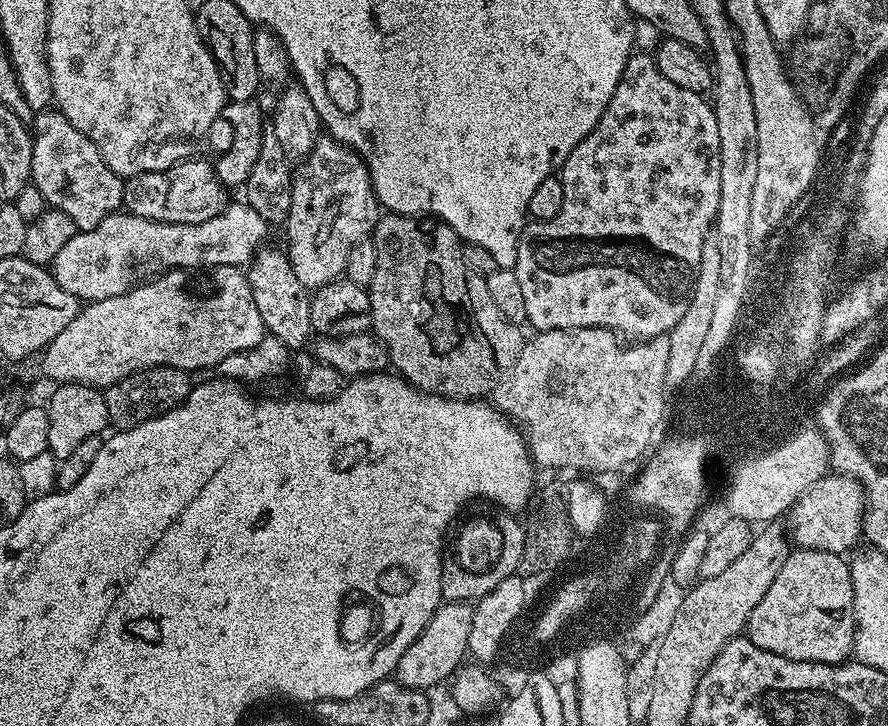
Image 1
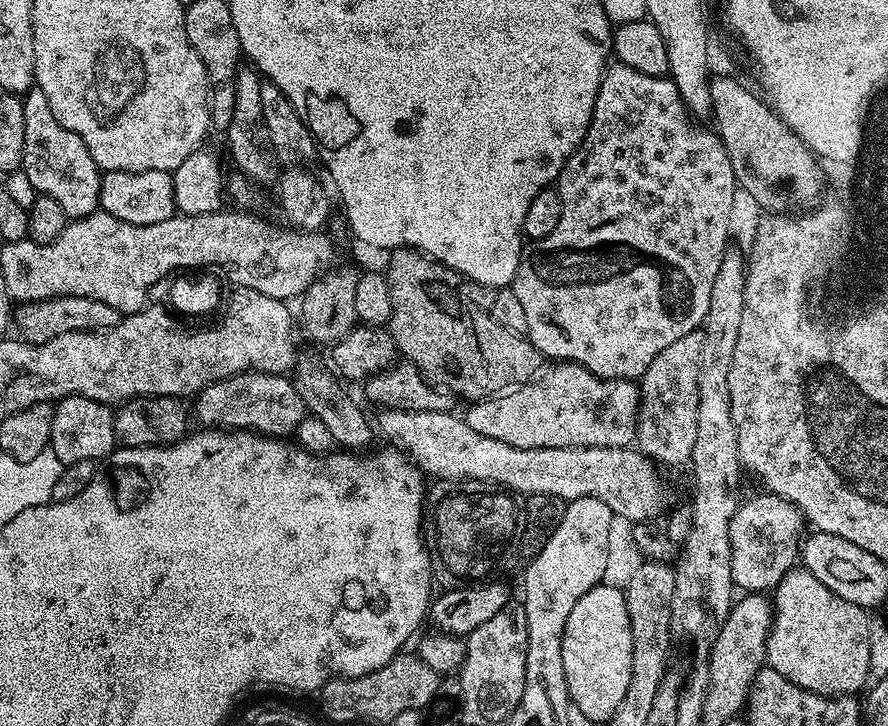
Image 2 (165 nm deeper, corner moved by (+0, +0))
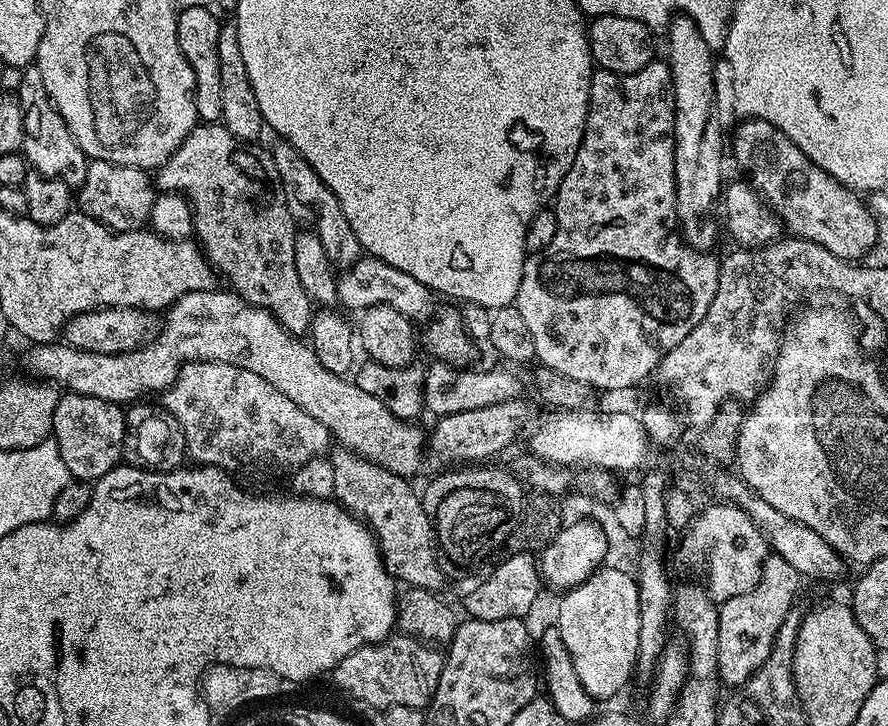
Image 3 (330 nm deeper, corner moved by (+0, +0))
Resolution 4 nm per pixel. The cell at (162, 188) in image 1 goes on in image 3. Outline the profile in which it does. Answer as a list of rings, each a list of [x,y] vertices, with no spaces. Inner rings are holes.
[[[94,160],[86,170],[86,182],[78,190],[78,208],[114,232],[138,232],[151,221],[157,195],[153,177],[145,169]]]

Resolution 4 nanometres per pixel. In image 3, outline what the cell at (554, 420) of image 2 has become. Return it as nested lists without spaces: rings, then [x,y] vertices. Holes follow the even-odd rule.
[[[523,399],[498,402],[498,406],[482,406],[482,410],[462,410],[458,414],[441,416],[435,421],[436,429],[430,432],[430,448],[444,460],[484,462],[487,456],[504,452],[516,440],[516,435],[528,420],[528,408]]]

